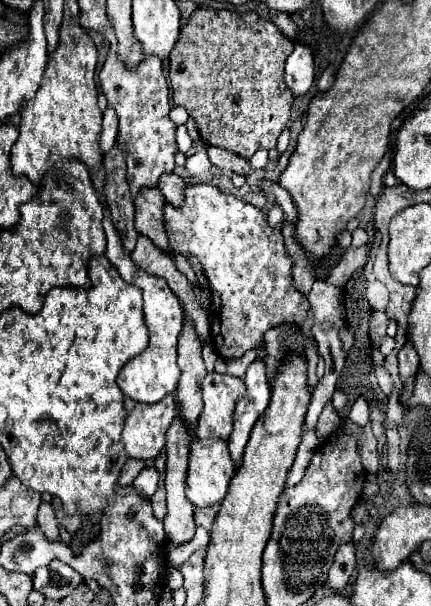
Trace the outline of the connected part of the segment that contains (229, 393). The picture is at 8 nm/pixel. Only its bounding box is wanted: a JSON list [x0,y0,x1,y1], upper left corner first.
[196,372,246,440]

